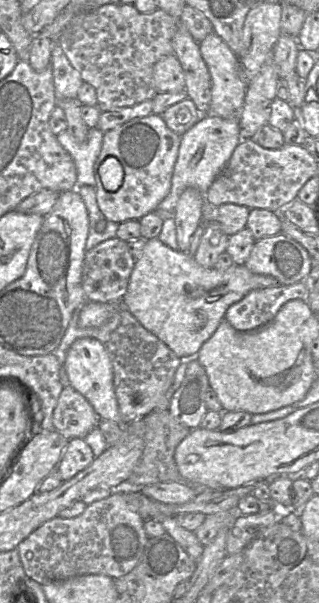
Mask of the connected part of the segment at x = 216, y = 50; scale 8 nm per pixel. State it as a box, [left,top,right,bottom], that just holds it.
[199,32,247,119]

